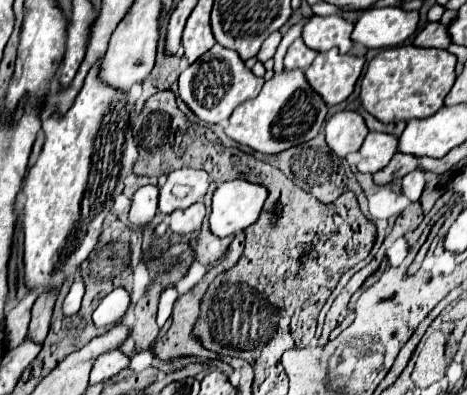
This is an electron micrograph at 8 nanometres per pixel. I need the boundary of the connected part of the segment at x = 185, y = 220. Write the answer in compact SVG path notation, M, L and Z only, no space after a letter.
M197 202L185 210L177 210L169 216L169 228L173 234L179 236L187 236L191 232L195 232L197 228L201 228L201 222L205 220L207 210L203 206L203 202Z

